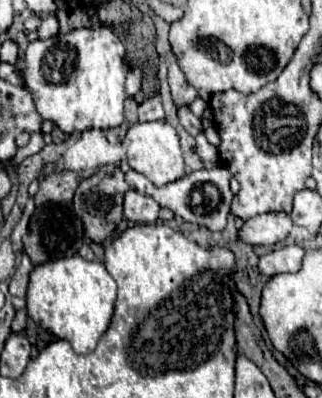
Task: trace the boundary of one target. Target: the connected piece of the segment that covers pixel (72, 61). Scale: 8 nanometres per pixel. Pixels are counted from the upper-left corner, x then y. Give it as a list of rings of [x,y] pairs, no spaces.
[[[75,29],[51,39],[31,41],[25,51],[25,87],[31,91],[43,119],[55,123],[65,133],[85,129],[109,129],[123,123],[125,93],[125,47],[109,29]]]

